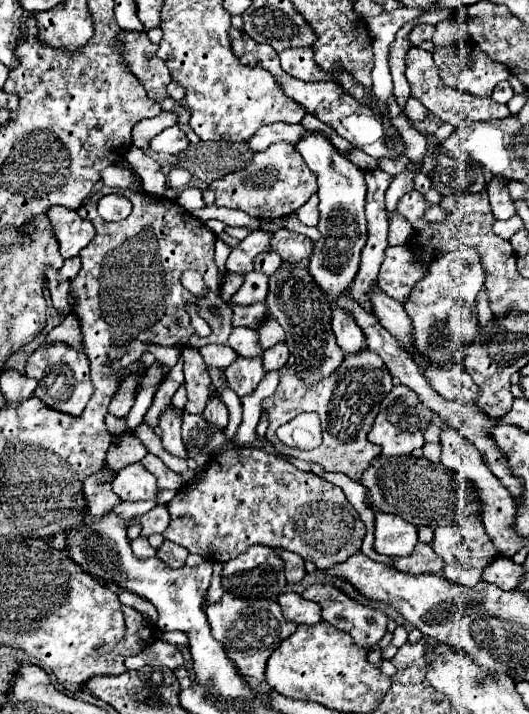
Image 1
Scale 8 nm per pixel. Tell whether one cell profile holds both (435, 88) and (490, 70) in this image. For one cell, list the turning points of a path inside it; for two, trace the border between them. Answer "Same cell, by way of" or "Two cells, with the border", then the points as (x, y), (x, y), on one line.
Two cells, with the border (432, 54), (433, 61), (445, 85), (450, 85), (455, 89), (460, 89), (462, 92), (467, 92), (477, 97), (491, 97)

